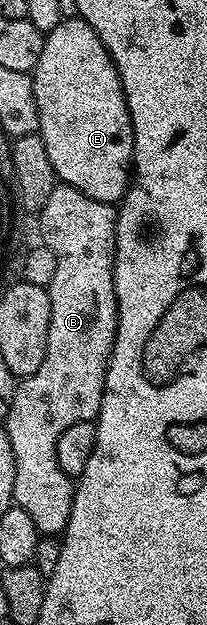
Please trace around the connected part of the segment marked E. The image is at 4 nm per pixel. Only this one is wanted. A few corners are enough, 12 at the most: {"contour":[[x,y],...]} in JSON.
{"contour":[[84,19],[44,34],[39,130],[60,184],[118,204],[135,134]]}

